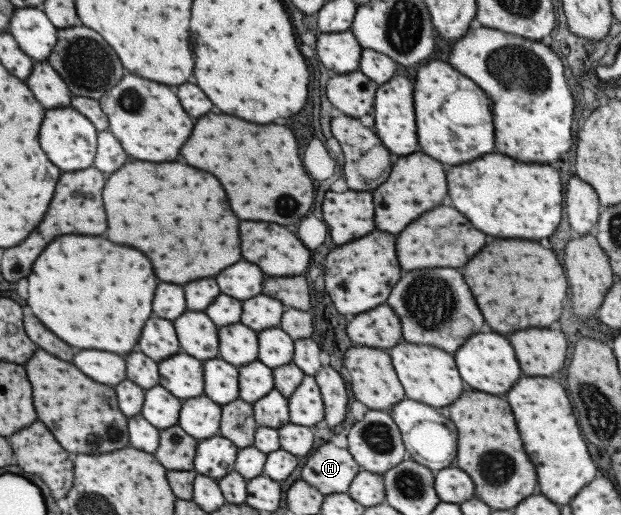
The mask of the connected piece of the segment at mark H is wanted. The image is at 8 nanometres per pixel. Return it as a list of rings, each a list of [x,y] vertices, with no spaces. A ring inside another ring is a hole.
[[[324,443],[309,455],[299,477],[326,496],[330,493],[346,493],[359,469],[347,448]]]

